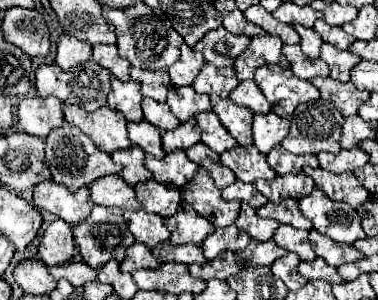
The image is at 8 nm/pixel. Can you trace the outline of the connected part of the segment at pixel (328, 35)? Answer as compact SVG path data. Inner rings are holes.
M316 20L316 22L314 22L314 30L322 36L322 40L324 40L324 42L328 42L328 44L336 46L338 50L348 50L348 48L350 48L350 44L354 42L354 38L352 38L352 36L348 36L342 28L330 26L330 24L326 24L324 20Z

